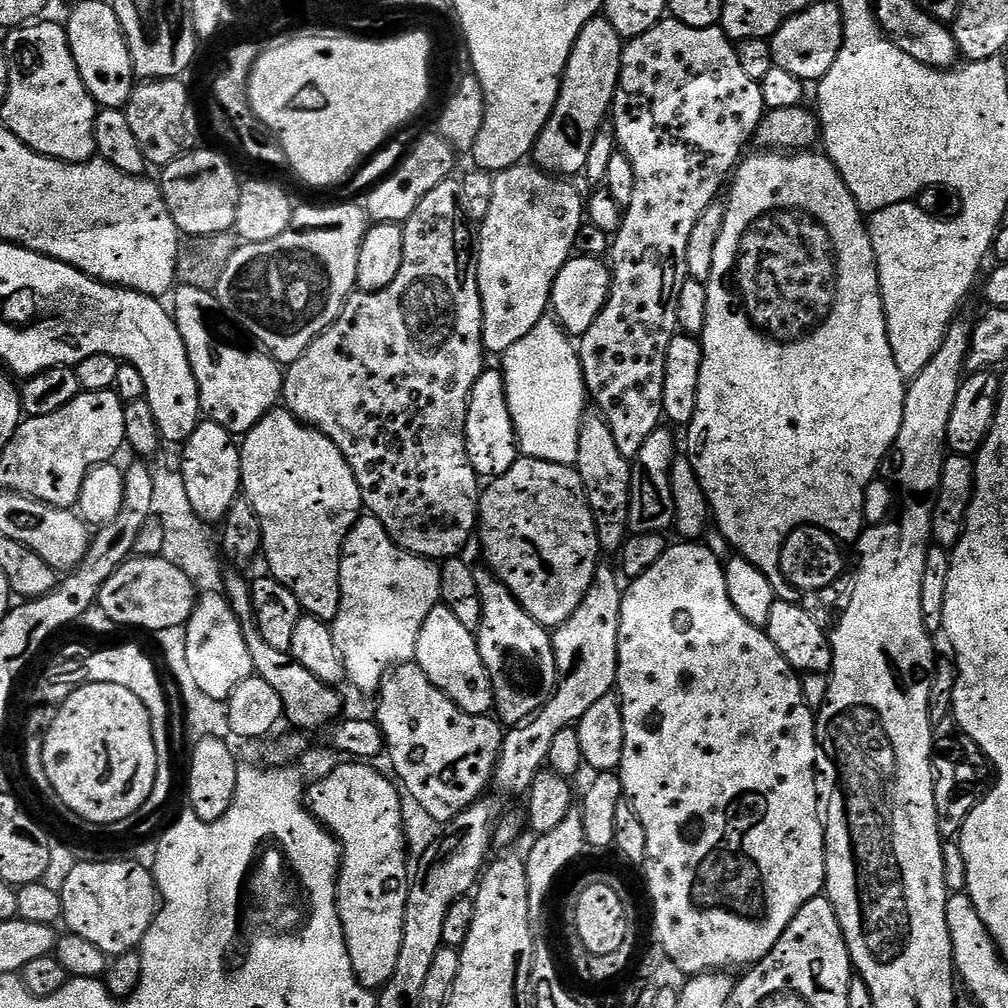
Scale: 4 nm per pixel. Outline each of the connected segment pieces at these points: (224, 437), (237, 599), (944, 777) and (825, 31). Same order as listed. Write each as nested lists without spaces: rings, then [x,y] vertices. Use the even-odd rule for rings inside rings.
[[[205,419],[194,430],[194,434],[190,434],[190,438],[184,441],[180,456],[180,465],[178,471],[185,480],[187,497],[193,507],[194,514],[197,518],[205,522],[223,521],[224,515],[230,510],[230,506],[238,499],[242,492],[240,483],[240,444],[235,440],[233,433],[227,432],[222,426],[218,426],[215,422]]]
[[[236,570],[225,571],[223,595],[228,597],[228,605],[232,607],[236,621],[242,626],[246,646],[250,646],[250,658],[255,675],[270,682],[270,686],[278,694],[278,698],[282,698],[283,719],[289,720],[296,727],[293,729],[304,734],[313,734],[312,732],[318,731],[319,728],[326,727],[325,729],[327,729],[341,715],[341,713],[339,714],[340,696],[336,693],[339,691],[333,685],[324,684],[318,678],[314,678],[314,674],[310,674],[310,670],[306,670],[306,666],[299,664],[291,652],[274,650],[274,646],[270,646],[270,642],[261,638],[260,632],[256,628],[256,620],[252,616],[252,585],[249,577],[244,577],[244,574]]]
[[[951,719],[941,720],[933,727],[932,751],[936,753],[932,757],[932,771],[936,778],[934,782],[934,806],[938,814],[938,830],[945,841],[952,842],[959,837],[966,818],[970,818],[970,810],[974,810],[974,806],[978,806],[978,802],[988,794],[990,765],[980,747],[963,732],[959,724]]]
[[[814,2],[797,16],[792,16],[770,37],[775,67],[788,70],[794,78],[805,82],[818,82],[834,66],[838,50],[842,50],[842,14],[839,3],[820,4]],[[812,80],[812,81],[811,81]]]

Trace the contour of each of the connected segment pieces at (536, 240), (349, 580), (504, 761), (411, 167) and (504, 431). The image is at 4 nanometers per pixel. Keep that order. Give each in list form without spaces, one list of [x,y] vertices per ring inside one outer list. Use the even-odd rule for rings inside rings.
[[[521,162],[514,165],[513,168],[507,168],[504,172],[497,172],[492,177],[494,182],[494,198],[490,198],[490,210],[486,210],[486,218],[478,226],[478,251],[475,253],[476,261],[476,277],[478,278],[478,286],[480,287],[480,297],[482,298],[482,310],[484,311],[484,351],[485,353],[502,354],[506,350],[510,350],[510,346],[514,346],[514,342],[522,342],[522,338],[526,338],[526,334],[530,334],[530,330],[534,330],[534,326],[538,326],[538,322],[545,319],[546,313],[550,308],[552,298],[552,287],[558,278],[558,274],[562,270],[562,266],[566,263],[574,252],[574,238],[578,234],[581,224],[586,220],[586,200],[578,189],[564,178],[557,178],[542,168],[536,167],[532,162]]]
[[[364,514],[348,532],[340,551],[340,605],[336,619],[330,627],[334,642],[338,642],[338,654],[342,654],[347,683],[360,692],[379,693],[384,677],[397,664],[415,661],[418,634],[426,614],[440,603],[440,569],[425,556],[415,556],[399,548],[386,534],[382,522]]]
[[[597,567],[594,578],[574,614],[551,633],[552,649],[556,659],[556,687],[551,696],[535,716],[527,722],[509,727],[504,732],[504,741],[500,747],[500,756],[496,760],[494,775],[496,775],[496,792],[500,796],[523,797],[528,791],[530,782],[548,763],[550,742],[559,731],[579,725],[580,719],[598,702],[598,698],[609,695],[616,687],[616,667],[618,666],[618,650],[620,649],[620,611],[622,610],[622,584],[616,581],[615,567]]]
[[[439,134],[424,136],[408,152],[408,157],[400,164],[393,176],[385,175],[375,186],[367,189],[368,197],[362,200],[362,207],[369,221],[378,224],[403,225],[405,220],[418,210],[418,202],[434,190],[443,180],[449,179],[456,168],[457,149],[447,144]],[[388,176],[388,177],[387,177]]]
[[[486,370],[478,378],[472,397],[468,399],[466,450],[470,454],[476,475],[481,478],[495,478],[506,474],[506,470],[510,470],[510,466],[514,466],[518,458],[516,428],[512,425],[504,378],[499,371]]]

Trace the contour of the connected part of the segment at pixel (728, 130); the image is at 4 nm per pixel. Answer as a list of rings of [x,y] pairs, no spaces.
[[[665,18],[656,24],[646,34],[635,36],[624,45],[622,54],[622,67],[620,68],[620,81],[616,87],[616,97],[612,99],[610,123],[612,131],[616,134],[616,142],[619,151],[630,160],[634,166],[634,198],[630,206],[623,213],[620,221],[620,229],[614,233],[614,239],[610,244],[610,271],[612,273],[612,289],[608,295],[606,306],[598,314],[594,326],[586,330],[586,334],[579,337],[578,351],[580,353],[580,365],[584,375],[584,387],[587,395],[596,403],[595,411],[603,416],[606,426],[610,428],[610,434],[614,434],[614,443],[618,450],[630,461],[635,461],[636,455],[642,450],[642,445],[650,434],[654,434],[656,428],[661,427],[664,420],[664,407],[662,406],[662,390],[664,389],[664,375],[666,374],[666,350],[670,346],[672,337],[677,335],[676,311],[678,310],[678,294],[680,285],[689,279],[686,266],[686,246],[690,242],[690,230],[698,223],[698,218],[717,199],[716,195],[729,183],[734,169],[739,165],[745,155],[744,147],[756,135],[756,128],[764,118],[766,109],[762,102],[762,90],[760,81],[749,78],[743,72],[738,63],[736,44],[728,39],[723,28],[695,28],[686,26],[682,22]]]

